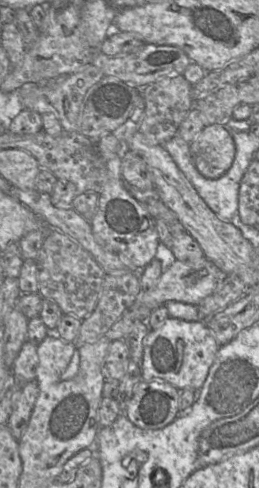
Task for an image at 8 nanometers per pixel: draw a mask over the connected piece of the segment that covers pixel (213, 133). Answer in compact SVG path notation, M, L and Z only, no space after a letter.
M223 125L205 126L190 143L190 149L197 170L210 179L225 174L235 158L234 140Z

